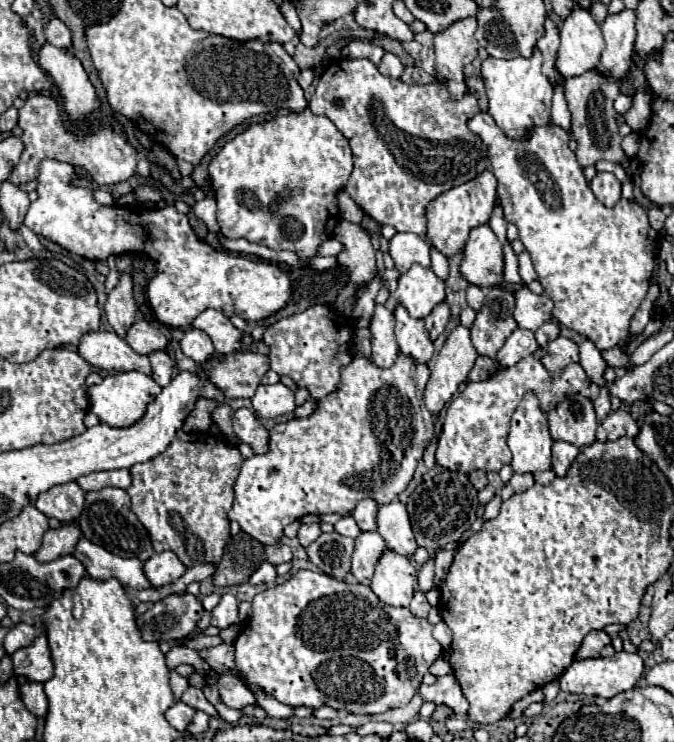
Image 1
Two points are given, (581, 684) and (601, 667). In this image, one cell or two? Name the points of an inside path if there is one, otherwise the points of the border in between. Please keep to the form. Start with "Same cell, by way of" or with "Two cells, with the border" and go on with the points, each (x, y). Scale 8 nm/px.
Same cell, by way of (590, 674)

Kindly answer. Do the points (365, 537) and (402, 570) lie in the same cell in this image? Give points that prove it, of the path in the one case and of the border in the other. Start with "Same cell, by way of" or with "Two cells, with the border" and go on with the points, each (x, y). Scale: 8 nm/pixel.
Two cells, with the border (369, 585), (370, 580), (373, 576), (374, 568), (376, 567), (377, 559), (380, 558), (382, 552), (384, 552), (384, 550), (387, 549)

